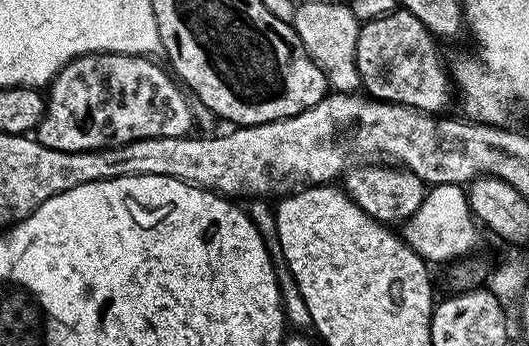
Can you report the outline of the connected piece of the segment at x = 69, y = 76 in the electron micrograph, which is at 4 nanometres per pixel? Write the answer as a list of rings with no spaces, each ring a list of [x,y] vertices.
[[[100,51],[97,55],[79,55],[73,61],[69,61],[57,73],[57,77],[51,80],[49,90],[46,92],[47,112],[43,114],[43,120],[37,128],[37,138],[41,145],[49,149],[57,149],[65,153],[81,153],[82,151],[99,151],[102,147],[120,147],[133,141],[141,141],[149,137],[181,137],[192,134],[191,128],[191,103],[188,92],[173,78],[172,72],[166,66],[158,67],[154,58],[146,55],[111,55],[107,51]]]

